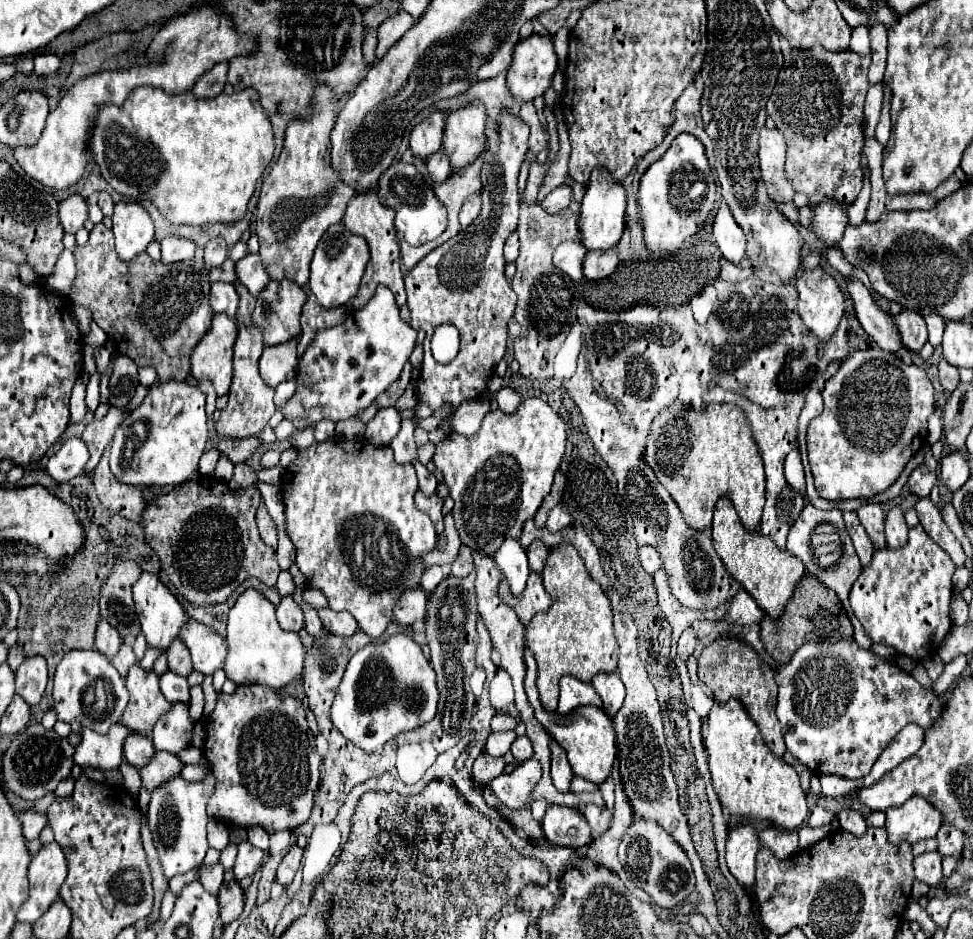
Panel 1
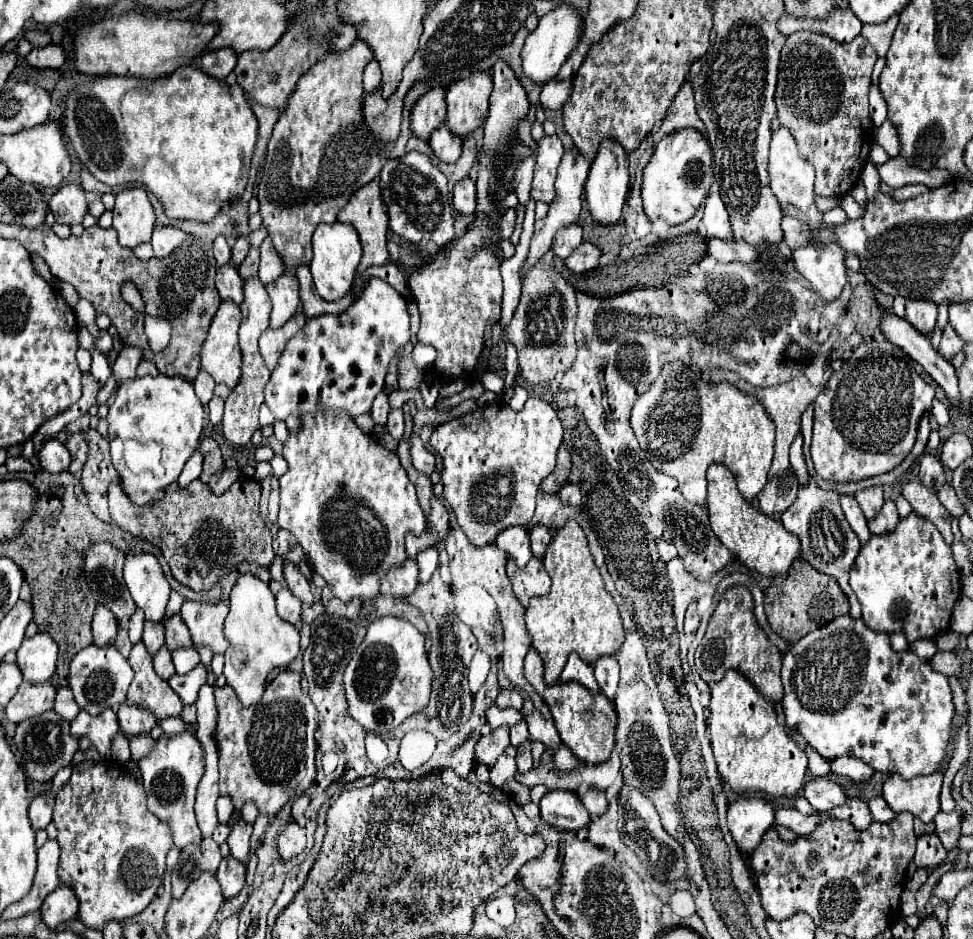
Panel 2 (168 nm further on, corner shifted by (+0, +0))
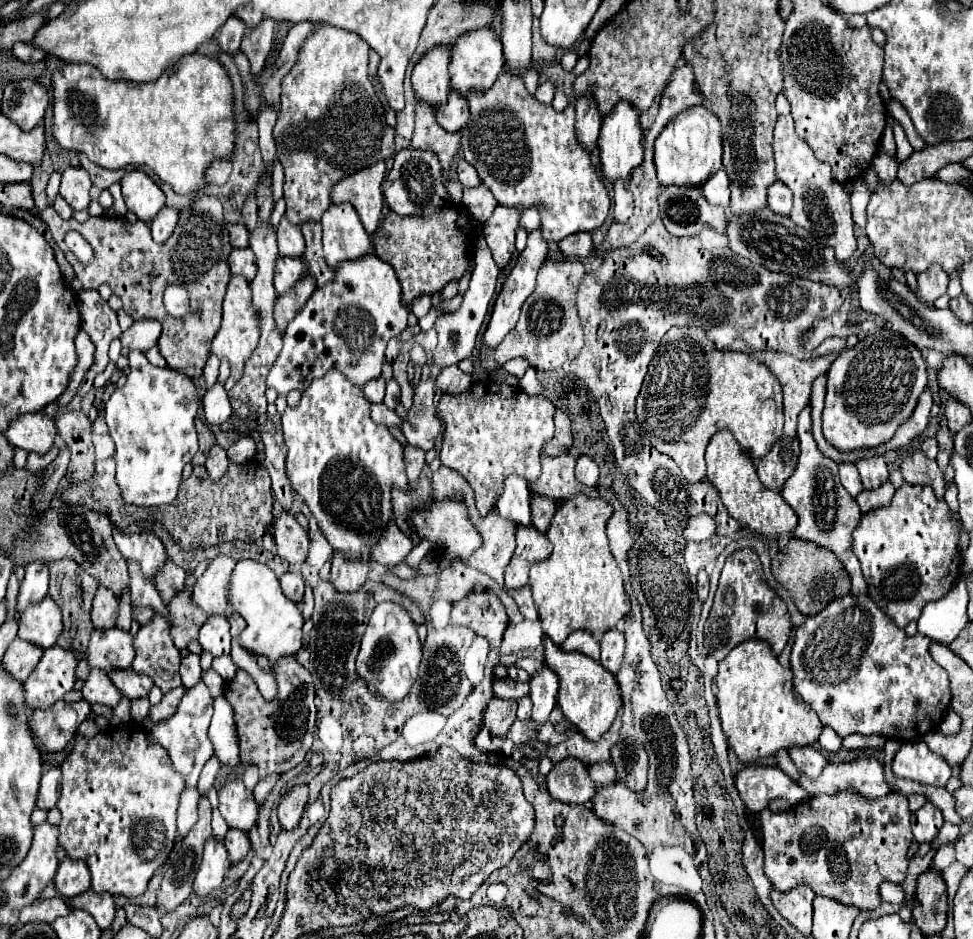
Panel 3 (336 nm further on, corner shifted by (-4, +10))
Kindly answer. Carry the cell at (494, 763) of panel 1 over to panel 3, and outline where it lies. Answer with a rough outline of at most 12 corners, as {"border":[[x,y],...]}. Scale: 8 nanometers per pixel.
{"border":[[490,699],[484,725],[504,737],[516,721],[518,701]]}

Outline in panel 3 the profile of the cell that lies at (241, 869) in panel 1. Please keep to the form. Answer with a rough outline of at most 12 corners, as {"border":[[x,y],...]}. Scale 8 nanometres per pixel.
{"border":[[230,775],[218,791],[226,823],[244,833],[256,825],[258,803]]}

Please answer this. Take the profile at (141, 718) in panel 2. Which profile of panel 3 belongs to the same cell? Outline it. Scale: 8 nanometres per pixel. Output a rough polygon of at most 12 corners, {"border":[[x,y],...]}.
{"border":[[132,669],[108,673],[128,699],[146,697],[154,685]]}

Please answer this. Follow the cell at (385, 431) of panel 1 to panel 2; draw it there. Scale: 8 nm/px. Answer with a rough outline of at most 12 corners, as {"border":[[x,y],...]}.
{"border":[[380,393],[372,405],[376,425],[386,425],[390,407],[386,393]]}

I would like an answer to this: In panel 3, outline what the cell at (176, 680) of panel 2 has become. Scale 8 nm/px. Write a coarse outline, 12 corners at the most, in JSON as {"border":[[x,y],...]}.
{"border":[[190,653],[180,661],[180,677],[186,689],[202,675],[200,655]]}

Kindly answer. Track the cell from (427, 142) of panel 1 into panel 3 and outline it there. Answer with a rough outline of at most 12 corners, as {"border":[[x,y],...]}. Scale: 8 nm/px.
{"border":[[450,47],[428,49],[414,65],[416,97],[446,103]]}

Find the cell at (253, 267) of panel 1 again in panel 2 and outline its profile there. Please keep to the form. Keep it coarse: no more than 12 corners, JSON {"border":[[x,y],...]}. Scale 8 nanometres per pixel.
{"border":[[266,237],[260,245],[258,279],[268,285],[284,273],[284,263]]}

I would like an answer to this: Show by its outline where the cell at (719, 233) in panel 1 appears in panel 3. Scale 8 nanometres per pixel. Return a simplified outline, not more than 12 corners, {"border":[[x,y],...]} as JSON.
{"border":[[724,169],[702,183],[710,205],[730,207],[730,187]]}

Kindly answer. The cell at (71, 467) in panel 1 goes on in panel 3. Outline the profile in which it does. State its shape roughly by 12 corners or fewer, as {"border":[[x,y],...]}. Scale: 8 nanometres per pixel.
{"border":[[24,413],[4,435],[12,447],[44,455],[56,423],[44,413]]}

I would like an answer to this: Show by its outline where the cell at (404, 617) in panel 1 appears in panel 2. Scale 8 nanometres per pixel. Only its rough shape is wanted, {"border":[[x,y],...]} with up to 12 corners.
{"border":[[414,559],[382,577],[382,595],[404,599],[418,587]]}

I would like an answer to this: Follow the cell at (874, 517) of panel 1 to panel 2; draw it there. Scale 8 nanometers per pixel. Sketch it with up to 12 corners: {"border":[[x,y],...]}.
{"border":[[882,487],[854,495],[864,517],[870,521],[882,509]]}

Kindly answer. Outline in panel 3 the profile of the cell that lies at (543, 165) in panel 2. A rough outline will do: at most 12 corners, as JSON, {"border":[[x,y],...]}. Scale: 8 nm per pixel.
{"border":[[504,69],[470,93],[464,159],[560,241],[610,197],[556,111]]}

